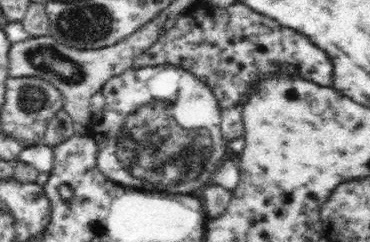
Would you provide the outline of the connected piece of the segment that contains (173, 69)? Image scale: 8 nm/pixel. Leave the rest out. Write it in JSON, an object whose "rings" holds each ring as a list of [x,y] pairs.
{"rings":[[[171,63],[143,66],[108,78],[101,92],[105,97],[102,113],[92,116],[88,131],[98,144],[97,167],[112,181],[147,192],[192,193],[207,185],[216,165],[222,163],[228,143],[221,132],[221,109],[210,86],[183,67]]]}

